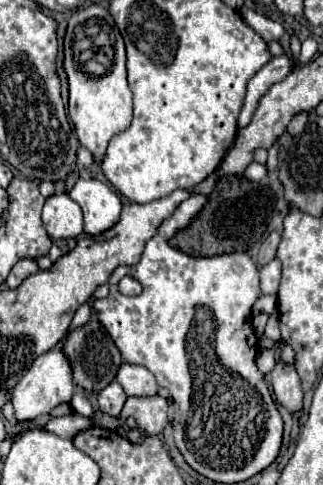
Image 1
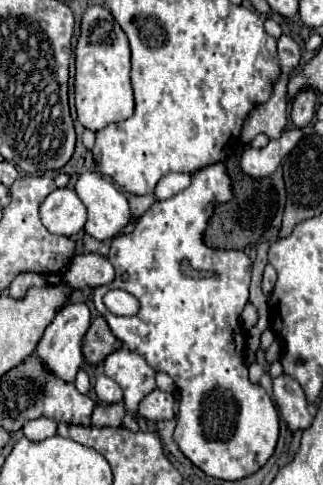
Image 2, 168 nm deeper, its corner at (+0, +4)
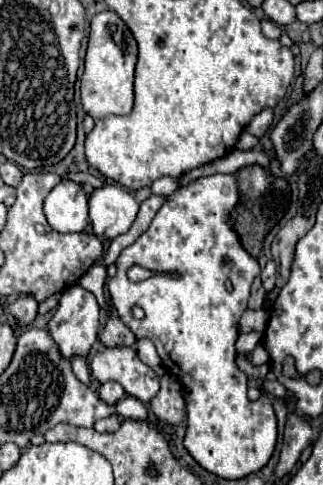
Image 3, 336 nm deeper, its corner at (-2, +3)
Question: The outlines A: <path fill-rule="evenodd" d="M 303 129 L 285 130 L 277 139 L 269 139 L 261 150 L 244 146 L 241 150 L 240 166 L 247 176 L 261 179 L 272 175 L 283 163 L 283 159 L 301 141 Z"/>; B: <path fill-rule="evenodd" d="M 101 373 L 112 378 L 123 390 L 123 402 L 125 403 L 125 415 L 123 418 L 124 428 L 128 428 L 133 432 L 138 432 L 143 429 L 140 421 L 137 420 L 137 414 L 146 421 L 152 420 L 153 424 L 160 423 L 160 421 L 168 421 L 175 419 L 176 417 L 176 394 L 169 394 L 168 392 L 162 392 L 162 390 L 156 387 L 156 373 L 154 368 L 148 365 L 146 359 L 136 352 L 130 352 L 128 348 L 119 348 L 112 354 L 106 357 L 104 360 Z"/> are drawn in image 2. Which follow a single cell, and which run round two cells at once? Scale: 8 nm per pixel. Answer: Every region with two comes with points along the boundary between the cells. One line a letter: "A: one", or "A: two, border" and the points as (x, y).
A: one
B: two, border (156, 388), (138, 404), (137, 411), (139, 413)

